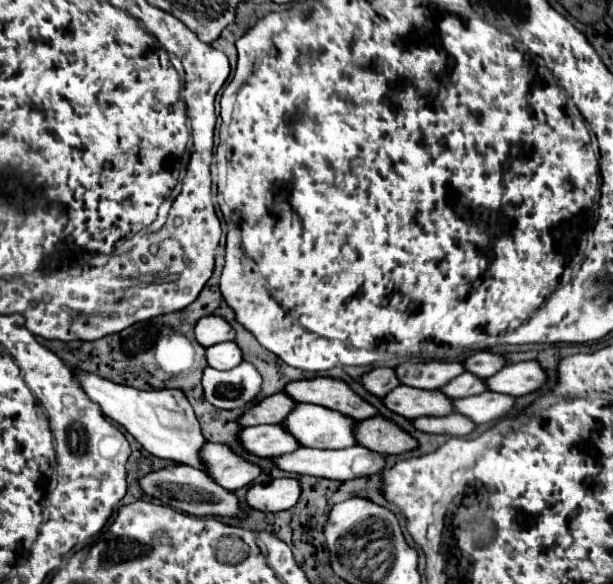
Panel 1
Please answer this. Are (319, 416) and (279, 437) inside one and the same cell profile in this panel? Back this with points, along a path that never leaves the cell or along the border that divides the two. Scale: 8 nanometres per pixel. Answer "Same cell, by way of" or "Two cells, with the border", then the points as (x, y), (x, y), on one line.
Two cells, with the border (283, 424), (285, 428), (288, 428), (290, 430), (290, 433), (294, 434), (294, 437), (296, 437), (296, 439), (300, 442), (301, 446)

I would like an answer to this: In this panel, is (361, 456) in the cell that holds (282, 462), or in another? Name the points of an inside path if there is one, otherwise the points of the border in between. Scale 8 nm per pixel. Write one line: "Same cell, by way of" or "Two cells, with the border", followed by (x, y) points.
Same cell, by way of (350, 455)

